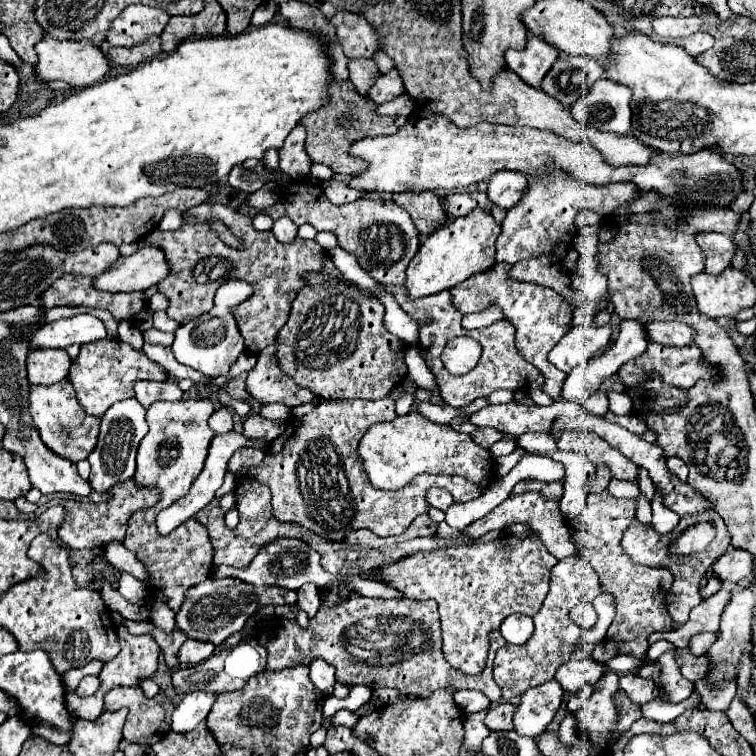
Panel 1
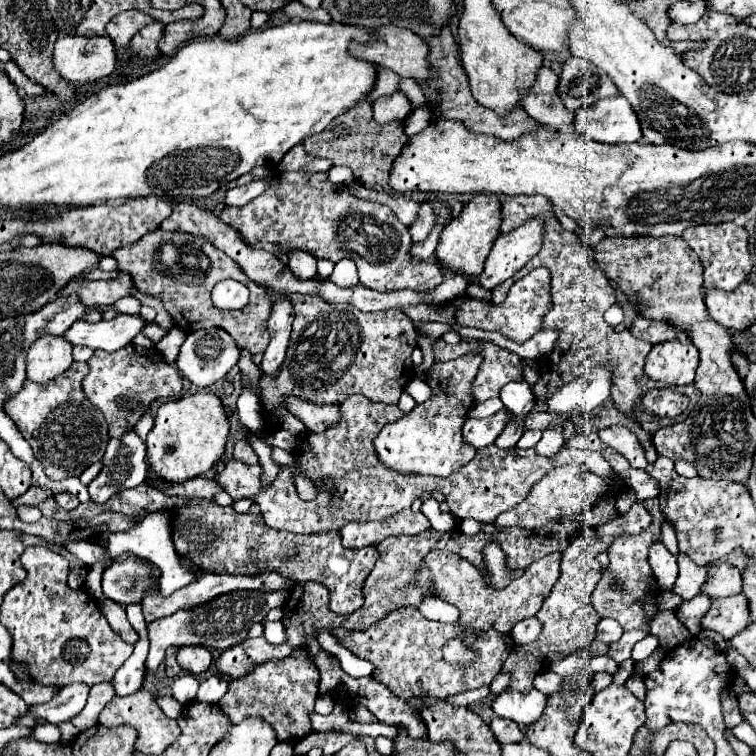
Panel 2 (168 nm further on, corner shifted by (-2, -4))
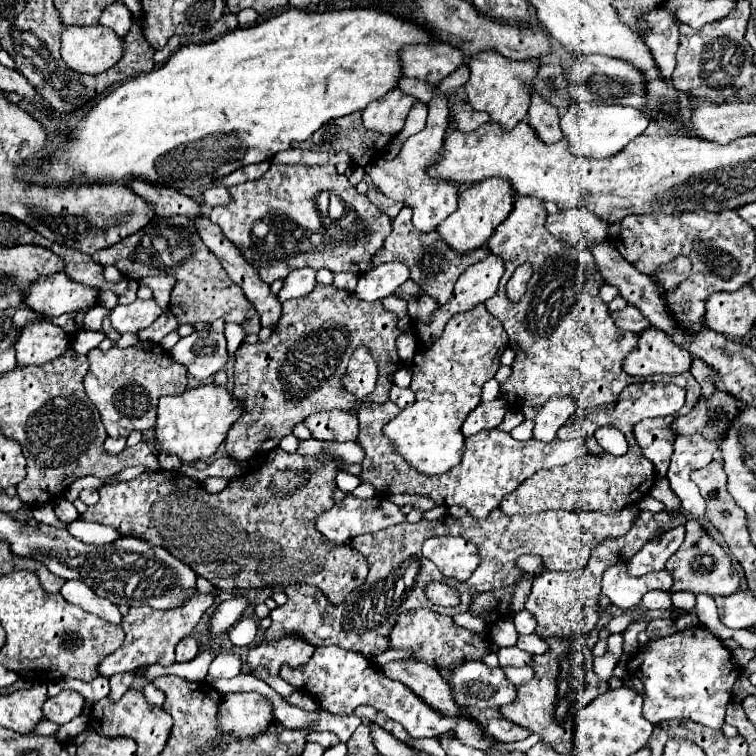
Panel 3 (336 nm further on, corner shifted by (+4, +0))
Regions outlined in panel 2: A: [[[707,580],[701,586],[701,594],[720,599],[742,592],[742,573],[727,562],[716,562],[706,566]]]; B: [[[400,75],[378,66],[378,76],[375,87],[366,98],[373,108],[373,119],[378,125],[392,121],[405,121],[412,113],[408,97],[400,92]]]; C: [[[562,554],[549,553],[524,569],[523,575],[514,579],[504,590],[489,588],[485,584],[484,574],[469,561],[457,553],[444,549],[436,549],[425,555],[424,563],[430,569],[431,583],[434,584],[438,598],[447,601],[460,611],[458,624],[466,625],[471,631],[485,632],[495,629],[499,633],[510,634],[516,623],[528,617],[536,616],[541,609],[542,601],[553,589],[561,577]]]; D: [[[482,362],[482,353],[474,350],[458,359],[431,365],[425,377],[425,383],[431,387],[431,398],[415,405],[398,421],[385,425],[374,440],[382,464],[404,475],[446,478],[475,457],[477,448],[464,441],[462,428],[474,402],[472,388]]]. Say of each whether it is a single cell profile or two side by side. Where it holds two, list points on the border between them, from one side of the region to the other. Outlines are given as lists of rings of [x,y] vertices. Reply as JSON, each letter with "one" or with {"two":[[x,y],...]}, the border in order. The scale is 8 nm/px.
{"A":"one","B":{"two":[[399,92],[395,91],[390,95],[381,95],[370,102]]},"C":"one","D":"one"}

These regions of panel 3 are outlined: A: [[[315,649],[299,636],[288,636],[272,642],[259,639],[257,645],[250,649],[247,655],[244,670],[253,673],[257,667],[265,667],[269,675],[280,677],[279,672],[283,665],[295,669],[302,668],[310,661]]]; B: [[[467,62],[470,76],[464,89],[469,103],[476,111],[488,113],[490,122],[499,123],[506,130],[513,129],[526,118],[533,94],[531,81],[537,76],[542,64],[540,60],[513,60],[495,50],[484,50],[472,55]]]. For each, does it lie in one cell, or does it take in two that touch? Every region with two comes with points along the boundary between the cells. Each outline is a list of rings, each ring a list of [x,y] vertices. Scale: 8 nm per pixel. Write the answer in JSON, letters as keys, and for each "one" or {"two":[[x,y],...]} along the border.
{"A":"one","B":"one"}

